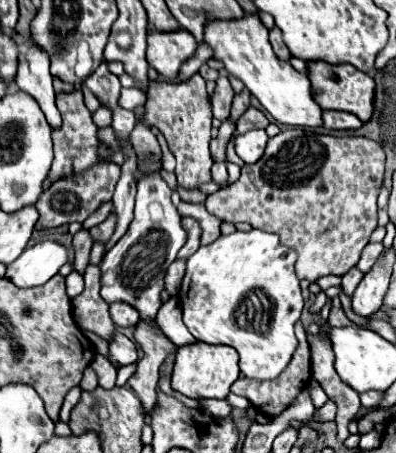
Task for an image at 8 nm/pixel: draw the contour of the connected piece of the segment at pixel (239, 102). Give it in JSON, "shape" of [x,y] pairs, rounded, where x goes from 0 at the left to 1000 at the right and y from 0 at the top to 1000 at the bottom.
{"shape":[[[614,196],[604,210],[593,210],[593,219],[588,219],[588,241],[583,241],[583,254],[578,254],[578,263],[583,263],[588,272],[598,272],[604,258],[614,254],[614,245],[629,236],[629,214],[634,214],[634,205],[629,205],[624,196]]]}

